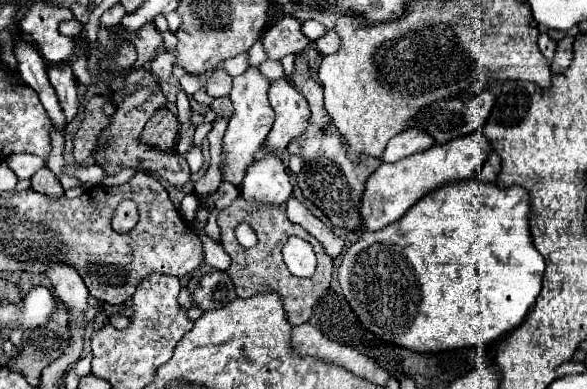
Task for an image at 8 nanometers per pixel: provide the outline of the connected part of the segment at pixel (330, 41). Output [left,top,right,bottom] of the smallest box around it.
[315,32,341,54]

